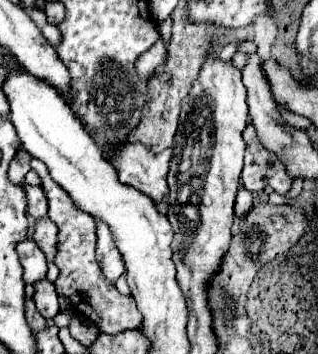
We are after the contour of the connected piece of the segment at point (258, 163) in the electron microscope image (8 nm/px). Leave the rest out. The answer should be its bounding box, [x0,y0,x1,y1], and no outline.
[242,125,292,197]

